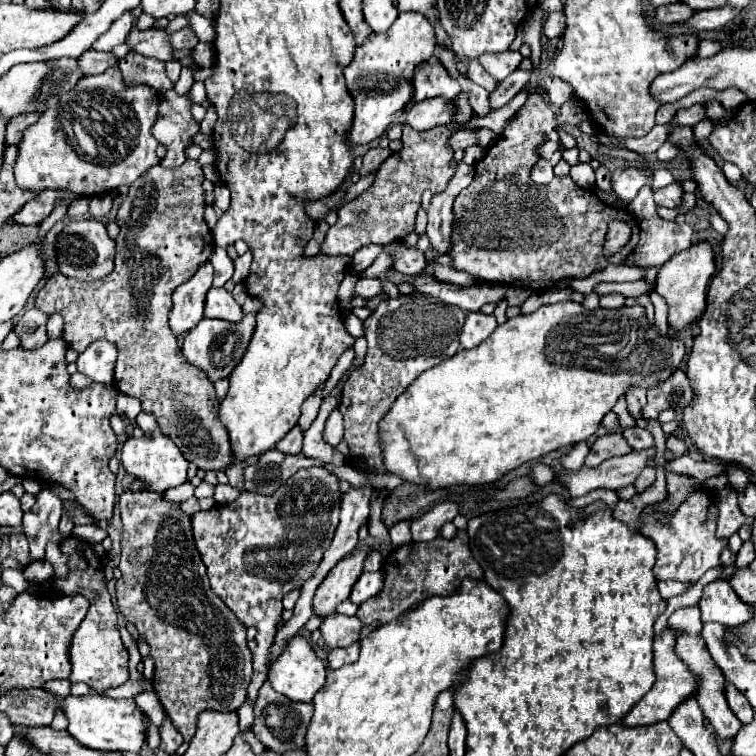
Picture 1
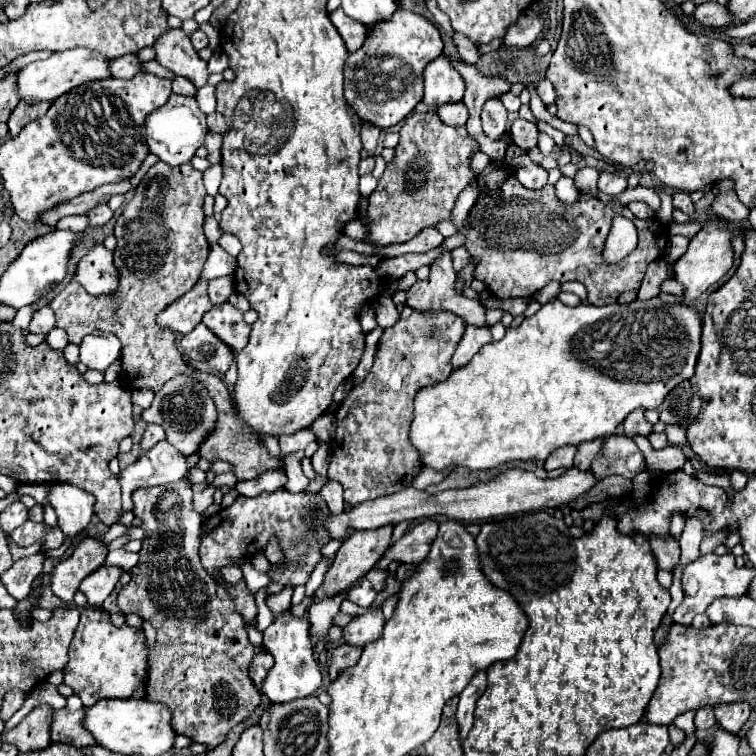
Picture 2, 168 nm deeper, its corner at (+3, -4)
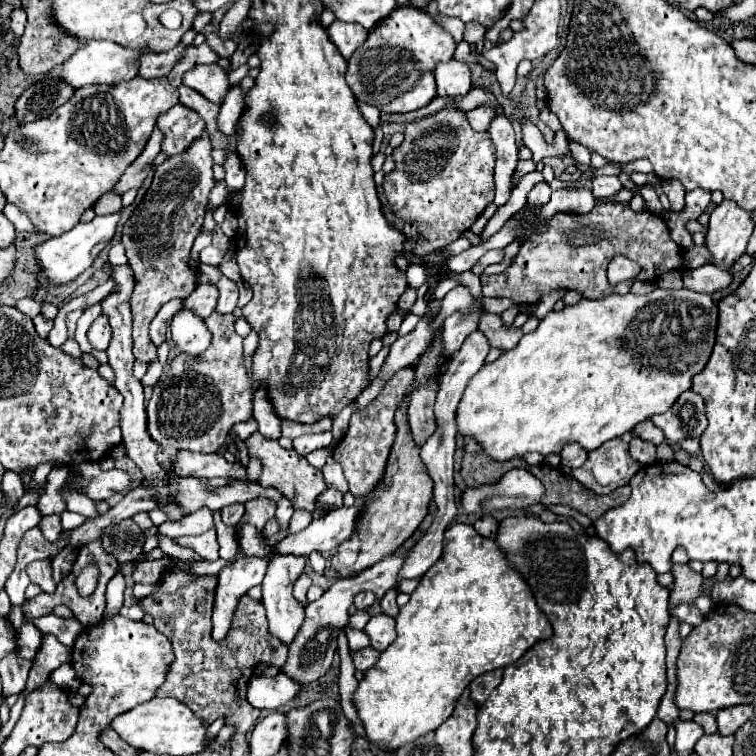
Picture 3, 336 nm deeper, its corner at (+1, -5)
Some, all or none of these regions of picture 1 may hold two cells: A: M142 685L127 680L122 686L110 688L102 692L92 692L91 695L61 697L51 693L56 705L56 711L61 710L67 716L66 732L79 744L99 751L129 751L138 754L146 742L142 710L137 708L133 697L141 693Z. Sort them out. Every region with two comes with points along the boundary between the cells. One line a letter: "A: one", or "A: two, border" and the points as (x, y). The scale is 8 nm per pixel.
A: two, border (94, 692), (114, 698), (131, 699)

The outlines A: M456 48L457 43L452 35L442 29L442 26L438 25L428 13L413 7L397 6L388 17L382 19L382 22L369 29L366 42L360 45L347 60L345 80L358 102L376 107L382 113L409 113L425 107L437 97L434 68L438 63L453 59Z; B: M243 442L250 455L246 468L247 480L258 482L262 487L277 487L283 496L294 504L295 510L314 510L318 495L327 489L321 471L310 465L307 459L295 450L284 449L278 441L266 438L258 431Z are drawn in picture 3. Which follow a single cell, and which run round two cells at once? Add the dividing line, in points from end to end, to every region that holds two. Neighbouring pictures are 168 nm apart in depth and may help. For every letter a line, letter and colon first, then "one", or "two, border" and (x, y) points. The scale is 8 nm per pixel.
A: one
B: two, border (250, 457), (255, 456), (261, 464), (261, 471), (257, 481)

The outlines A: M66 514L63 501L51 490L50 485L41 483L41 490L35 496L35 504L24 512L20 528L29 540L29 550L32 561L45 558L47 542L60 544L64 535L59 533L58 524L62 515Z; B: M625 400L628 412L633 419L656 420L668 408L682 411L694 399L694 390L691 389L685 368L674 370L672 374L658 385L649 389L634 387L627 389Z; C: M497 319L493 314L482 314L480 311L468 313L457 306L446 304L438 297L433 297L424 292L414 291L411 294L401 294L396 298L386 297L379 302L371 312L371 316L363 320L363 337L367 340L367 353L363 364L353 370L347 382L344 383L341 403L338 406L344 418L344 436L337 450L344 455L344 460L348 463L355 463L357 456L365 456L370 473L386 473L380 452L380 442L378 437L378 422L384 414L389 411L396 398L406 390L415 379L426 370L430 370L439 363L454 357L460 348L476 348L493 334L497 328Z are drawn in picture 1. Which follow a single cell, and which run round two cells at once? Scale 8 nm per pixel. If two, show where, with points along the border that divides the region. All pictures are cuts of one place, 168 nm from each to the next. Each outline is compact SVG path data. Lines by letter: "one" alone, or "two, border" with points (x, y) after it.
A: one
B: two, border (646, 389), (645, 404), (641, 409), (642, 416)
C: two, border (467, 312), (459, 335), (461, 347)

